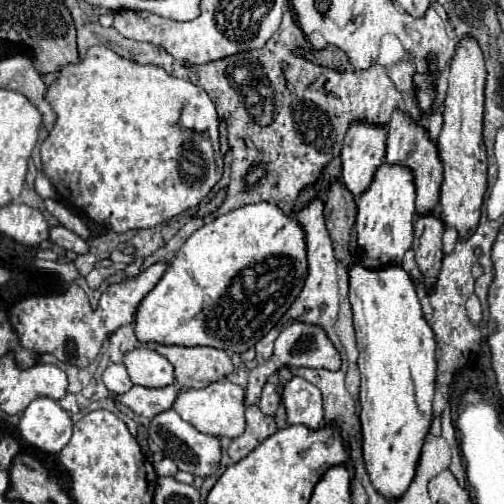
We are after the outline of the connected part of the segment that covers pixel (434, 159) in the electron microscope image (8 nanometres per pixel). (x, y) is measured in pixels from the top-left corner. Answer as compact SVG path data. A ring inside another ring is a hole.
M394 110L392 120L388 124L388 138L386 138L386 162L388 164L400 164L408 166L414 176L416 186L416 212L418 216L426 216L434 212L438 206L440 196L440 184L442 184L442 162L438 158L436 142L432 142L420 124L416 124L410 116L406 116L402 110Z

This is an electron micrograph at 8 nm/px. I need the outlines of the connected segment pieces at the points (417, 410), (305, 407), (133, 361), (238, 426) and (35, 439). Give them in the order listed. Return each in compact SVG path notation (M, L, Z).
M354 264L350 276L350 304L354 312L354 332L360 350L360 420L362 420L362 454L366 472L378 494L388 500L400 500L416 476L416 464L432 424L432 400L436 390L436 338L422 316L414 282L400 266L390 264L382 270L366 270Z
M294 376L286 386L282 394L288 424L302 424L308 430L320 430L322 424L322 396L320 390L304 380Z
M138 346L124 354L124 366L128 368L130 380L140 386L162 388L174 384L172 364L150 346Z
M218 380L206 388L182 388L172 406L186 422L210 436L236 438L244 430L244 390L230 380Z
M36 398L18 424L20 436L34 448L58 454L72 436L72 420L52 398Z

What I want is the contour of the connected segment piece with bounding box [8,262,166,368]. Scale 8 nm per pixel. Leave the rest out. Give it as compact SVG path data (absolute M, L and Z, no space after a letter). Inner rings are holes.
M156 262L148 270L140 272L140 276L128 278L120 284L112 284L102 294L100 306L96 310L90 308L90 302L84 290L78 284L72 284L64 294L30 296L18 301L8 309L8 318L14 332L18 332L22 348L26 350L34 348L34 352L40 352L40 354L48 352L48 354L54 354L58 360L84 368L96 358L104 340L108 340L120 326L134 322L134 316L142 298L158 284L164 272L166 272L166 264ZM68 342L74 342L76 350L68 352L66 350Z

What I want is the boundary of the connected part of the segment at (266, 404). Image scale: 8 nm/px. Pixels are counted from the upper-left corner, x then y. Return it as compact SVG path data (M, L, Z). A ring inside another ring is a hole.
M268 382L268 384L264 386L264 390L262 390L262 398L260 398L260 402L258 402L258 408L260 408L264 414L272 416L272 414L276 412L276 408L278 408L278 402L280 402L280 396L278 396L278 392L276 392L276 386Z

